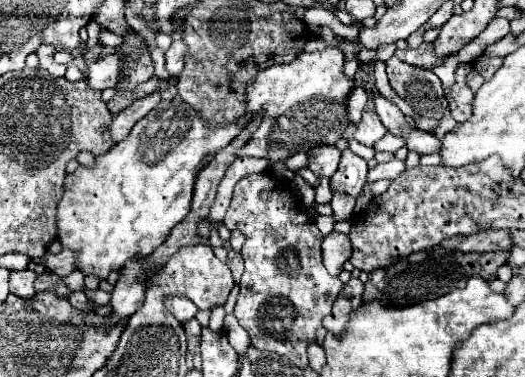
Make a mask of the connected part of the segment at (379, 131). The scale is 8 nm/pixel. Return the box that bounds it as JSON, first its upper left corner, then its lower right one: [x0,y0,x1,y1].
[354,111,386,147]

